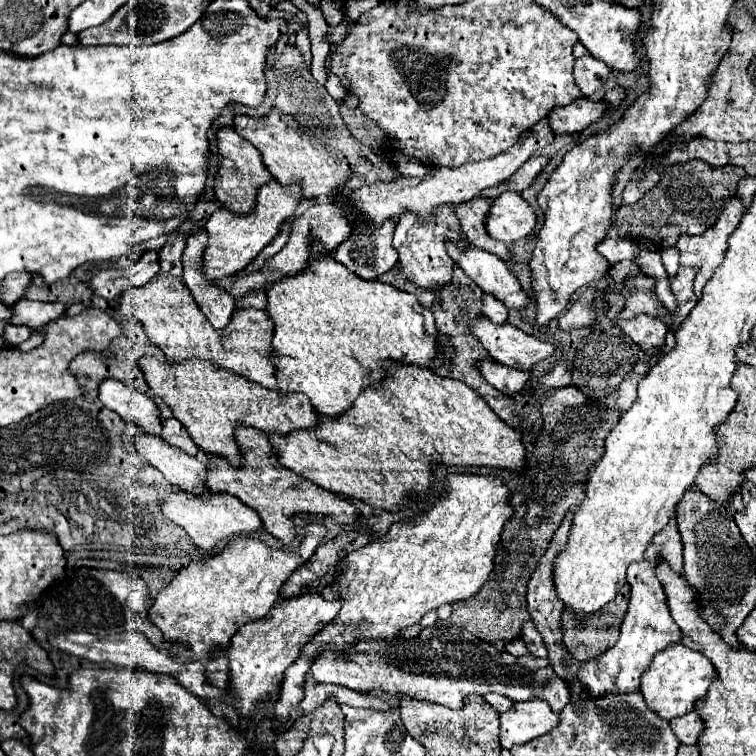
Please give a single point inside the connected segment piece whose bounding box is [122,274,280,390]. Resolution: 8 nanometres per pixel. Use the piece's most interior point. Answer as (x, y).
(173, 322)

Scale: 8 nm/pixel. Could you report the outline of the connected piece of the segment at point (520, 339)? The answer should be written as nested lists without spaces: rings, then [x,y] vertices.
[[[480,316],[472,326],[472,334],[482,342],[496,362],[516,370],[530,370],[534,364],[554,354],[552,344],[540,342],[512,324],[496,326],[484,316]]]

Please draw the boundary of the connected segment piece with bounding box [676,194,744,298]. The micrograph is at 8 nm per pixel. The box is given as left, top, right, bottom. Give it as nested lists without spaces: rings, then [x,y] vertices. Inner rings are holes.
[[[734,194],[724,204],[722,214],[712,228],[708,228],[700,236],[680,236],[676,244],[680,250],[680,264],[698,268],[694,282],[694,292],[698,294],[698,298],[700,298],[700,288],[704,288],[708,278],[724,260],[724,254],[728,250],[728,236],[740,224],[742,214],[744,214],[744,204]]]

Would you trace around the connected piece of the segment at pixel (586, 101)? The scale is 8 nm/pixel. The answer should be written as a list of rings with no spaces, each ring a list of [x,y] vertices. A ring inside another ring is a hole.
[[[578,98],[576,102],[552,110],[548,116],[552,122],[552,128],[556,134],[574,134],[586,130],[590,124],[594,124],[604,112],[608,110],[608,104],[604,100],[594,102],[590,98]]]

